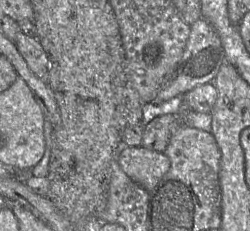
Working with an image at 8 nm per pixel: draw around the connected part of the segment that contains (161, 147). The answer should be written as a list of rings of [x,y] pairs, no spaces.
[[[175,114],[155,117],[143,128],[142,146],[157,152],[164,152],[173,133],[184,124]]]

